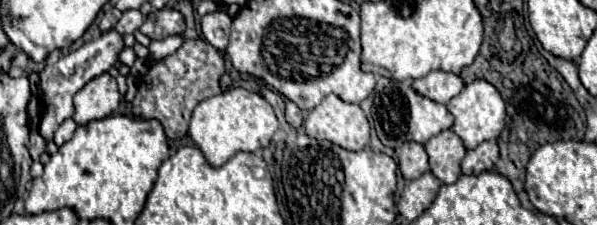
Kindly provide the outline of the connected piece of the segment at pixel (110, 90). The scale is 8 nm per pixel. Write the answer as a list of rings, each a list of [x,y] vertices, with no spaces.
[[[108,73],[98,75],[74,95],[74,121],[86,125],[96,119],[104,119],[116,111],[123,97],[118,91],[116,79]]]

